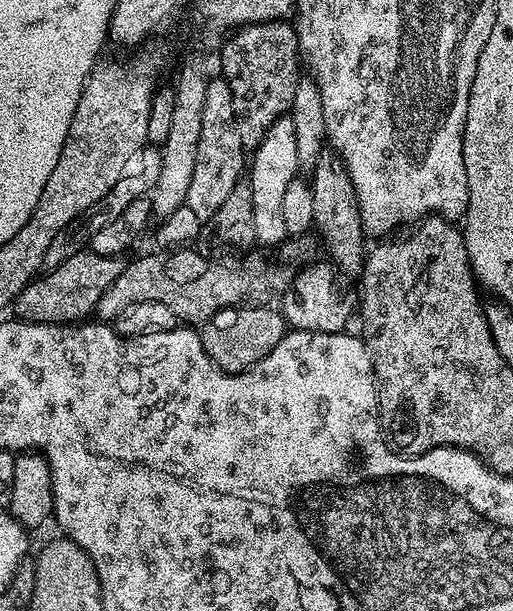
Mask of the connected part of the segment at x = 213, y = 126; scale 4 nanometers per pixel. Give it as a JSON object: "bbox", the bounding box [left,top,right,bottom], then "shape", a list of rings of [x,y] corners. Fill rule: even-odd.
{"bbox":[186,77,246,220],"shape":[[[222,77],[215,78],[209,81],[206,88],[206,102],[202,104],[202,130],[198,132],[198,156],[194,160],[194,180],[190,180],[190,192],[186,203],[194,212],[194,216],[198,216],[201,220],[211,220],[214,212],[222,208],[226,196],[234,192],[246,170],[246,149],[239,142],[238,132],[235,130],[231,90]]]}

